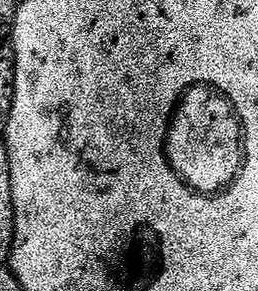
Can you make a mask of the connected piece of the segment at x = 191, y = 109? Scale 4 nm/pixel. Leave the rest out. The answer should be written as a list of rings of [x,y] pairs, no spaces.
[[[193,91],[187,97],[187,105],[175,113],[175,127],[169,141],[169,157],[175,165],[175,171],[179,171],[179,175],[197,189],[225,191],[239,175],[242,156],[241,123],[237,119],[237,112],[233,110],[231,102],[226,97],[219,99],[219,97],[207,95],[205,91]]]

